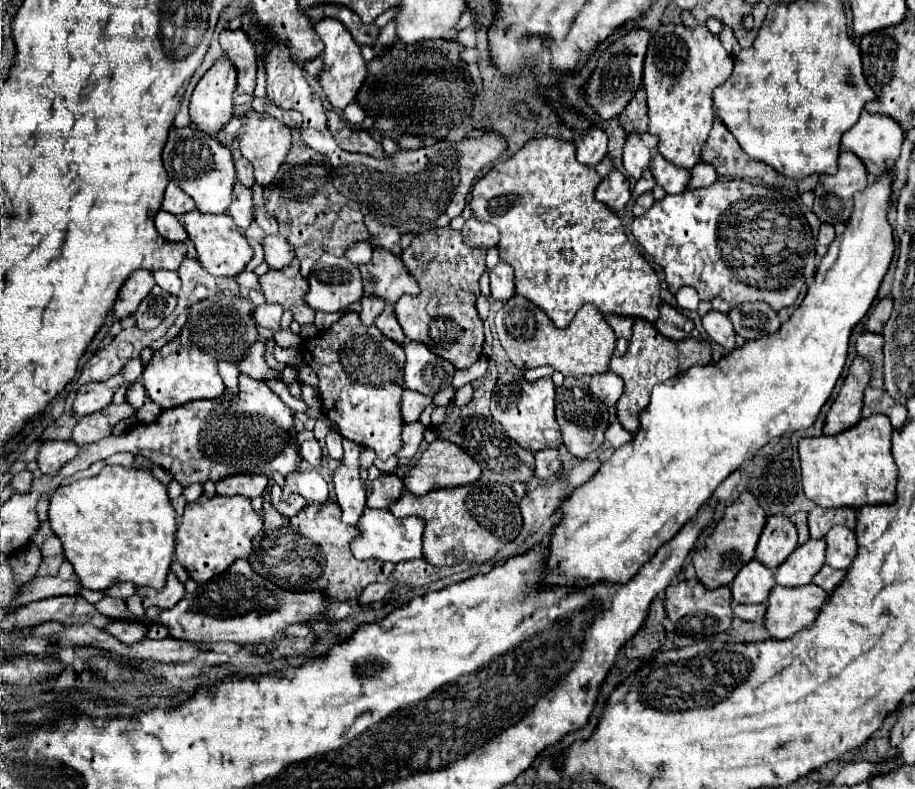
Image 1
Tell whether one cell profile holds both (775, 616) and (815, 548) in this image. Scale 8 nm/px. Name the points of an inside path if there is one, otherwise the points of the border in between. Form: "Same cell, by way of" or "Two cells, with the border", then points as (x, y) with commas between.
Two cells, with the border (777, 584), (783, 585), (784, 587), (794, 588), (803, 587), (813, 582)

